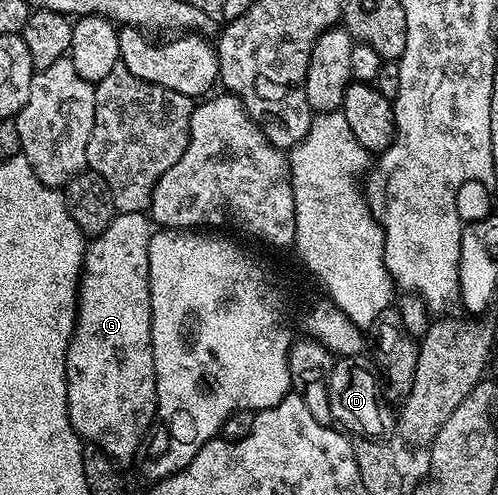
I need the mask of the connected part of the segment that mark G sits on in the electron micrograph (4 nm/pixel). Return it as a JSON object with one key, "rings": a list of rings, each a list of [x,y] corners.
{"rings":[[[123,212],[98,236],[88,241],[83,275],[79,280],[77,318],[73,337],[65,351],[67,378],[67,414],[82,441],[102,448],[113,460],[124,462],[140,453],[146,443],[149,427],[157,415],[157,375],[151,342],[151,298],[147,246],[151,220],[145,212]]]}

